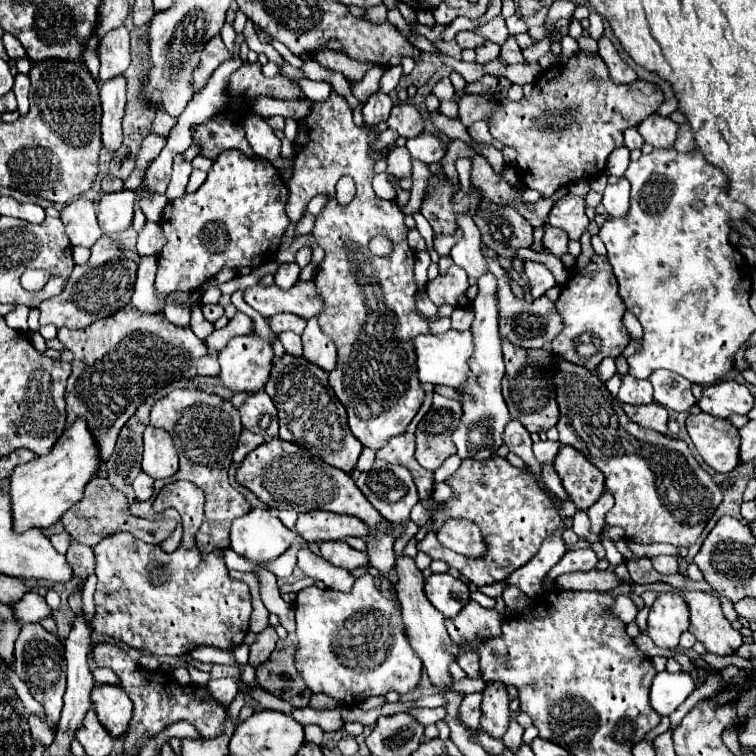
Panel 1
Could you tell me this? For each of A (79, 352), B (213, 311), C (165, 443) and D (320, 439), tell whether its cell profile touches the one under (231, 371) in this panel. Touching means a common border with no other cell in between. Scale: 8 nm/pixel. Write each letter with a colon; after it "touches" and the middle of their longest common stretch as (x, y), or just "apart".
A: touches (218, 364)
B: apart
C: apart
D: touches (270, 373)

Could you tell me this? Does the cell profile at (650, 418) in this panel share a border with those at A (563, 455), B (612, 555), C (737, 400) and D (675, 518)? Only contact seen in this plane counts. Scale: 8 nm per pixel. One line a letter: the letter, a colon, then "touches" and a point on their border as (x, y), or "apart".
A: apart
B: apart
C: apart
D: touches (641, 425)

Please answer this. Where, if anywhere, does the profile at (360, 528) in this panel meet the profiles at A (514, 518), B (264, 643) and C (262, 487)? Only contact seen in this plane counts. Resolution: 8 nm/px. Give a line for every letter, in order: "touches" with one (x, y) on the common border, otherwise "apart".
A: apart
B: apart
C: touches (338, 513)

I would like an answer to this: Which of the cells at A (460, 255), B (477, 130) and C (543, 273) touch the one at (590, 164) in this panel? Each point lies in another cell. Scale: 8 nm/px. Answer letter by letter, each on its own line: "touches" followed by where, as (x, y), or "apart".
A: apart
B: touches (488, 129)
C: apart

